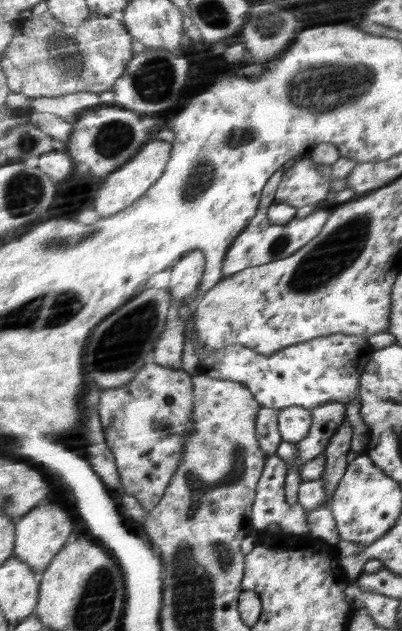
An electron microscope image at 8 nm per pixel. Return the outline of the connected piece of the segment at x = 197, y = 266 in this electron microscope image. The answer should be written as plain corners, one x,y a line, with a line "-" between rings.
191,251
171,268
168,290
174,301
185,301
191,293
197,291
206,262
207,258
204,256
204,252

